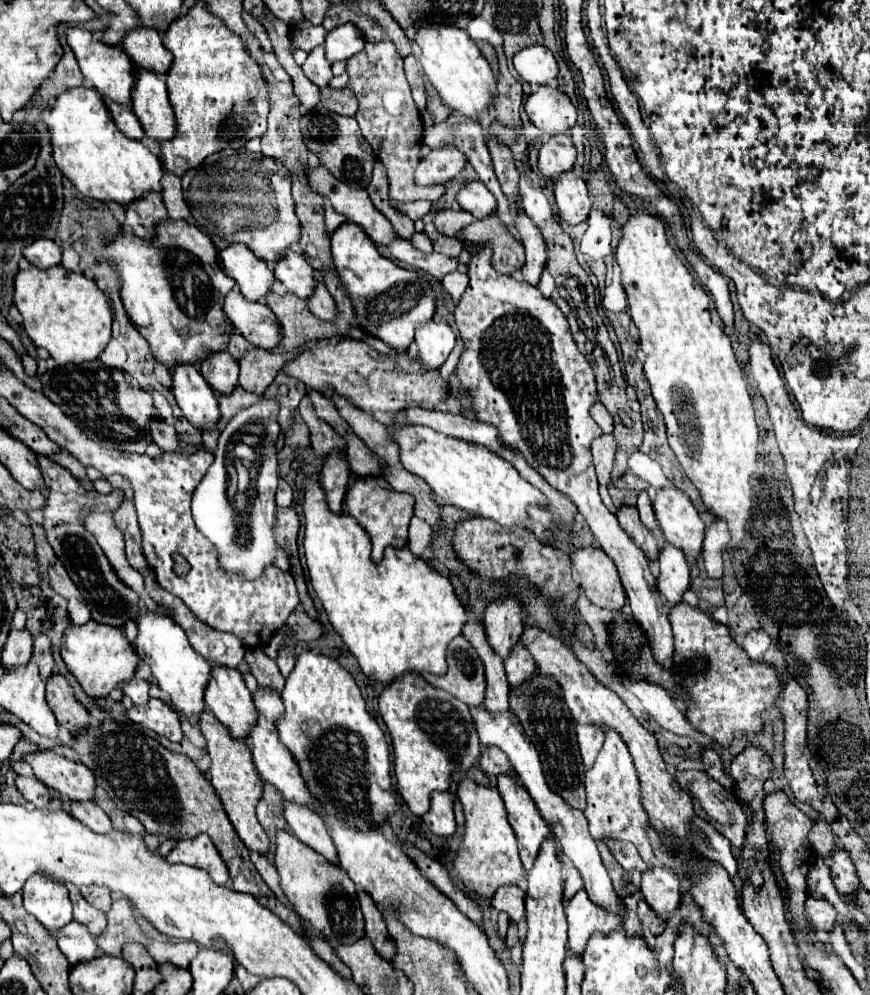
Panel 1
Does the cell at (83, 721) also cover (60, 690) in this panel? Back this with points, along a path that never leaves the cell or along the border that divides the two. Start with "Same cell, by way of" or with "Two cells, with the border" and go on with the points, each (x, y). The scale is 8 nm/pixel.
Same cell, by way of (66, 705)

